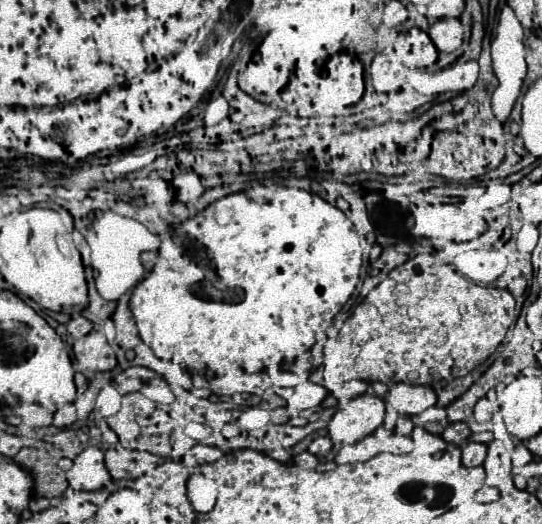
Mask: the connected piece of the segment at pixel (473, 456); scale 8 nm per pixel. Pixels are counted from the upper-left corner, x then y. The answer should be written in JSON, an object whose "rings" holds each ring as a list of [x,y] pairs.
{"rings":[[[467,442],[463,446],[463,464],[465,466],[479,466],[487,456],[487,444],[483,442]]]}

